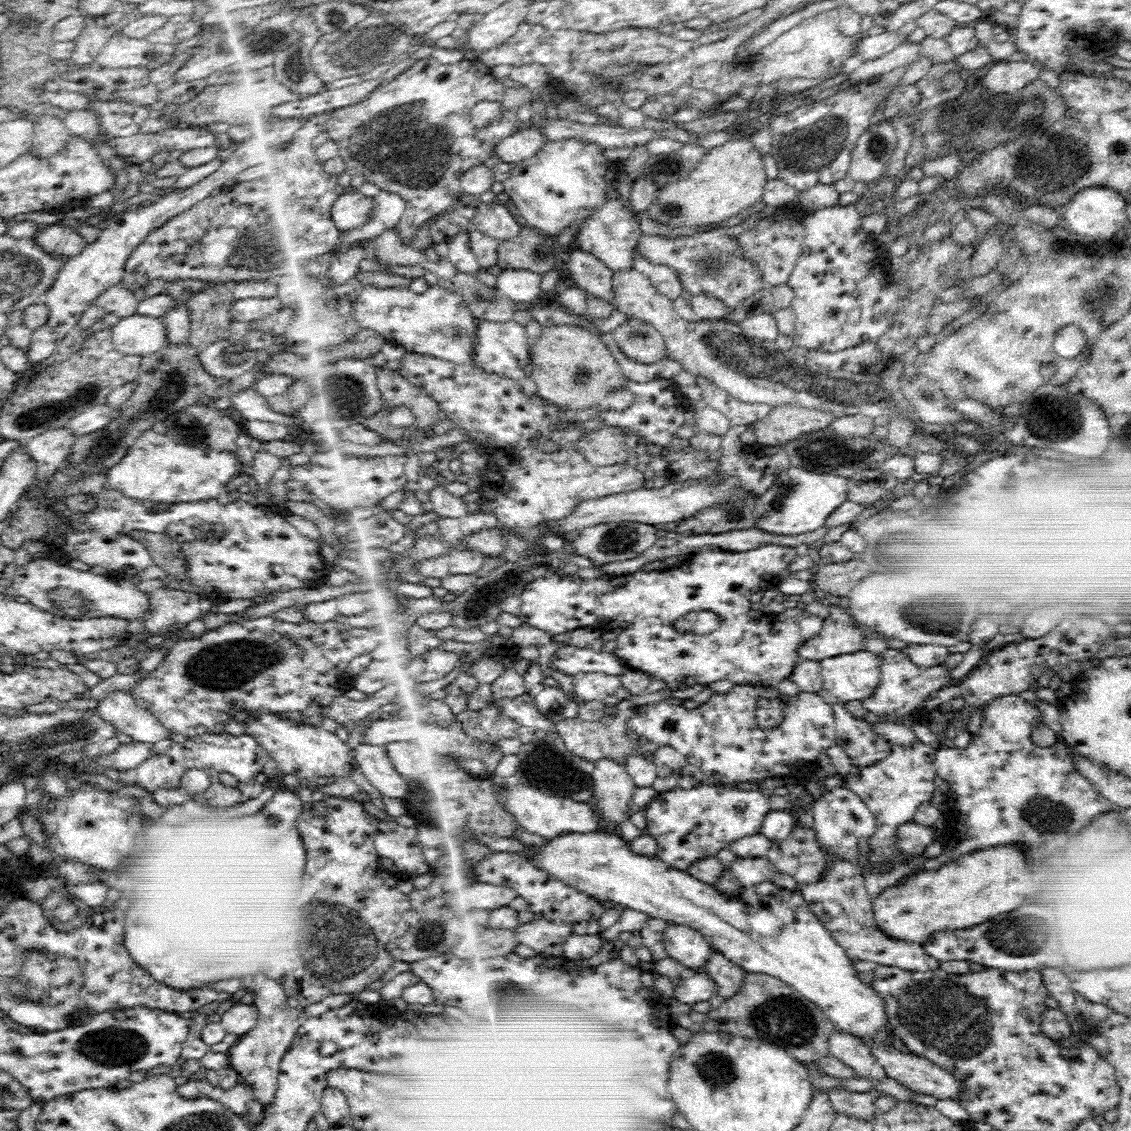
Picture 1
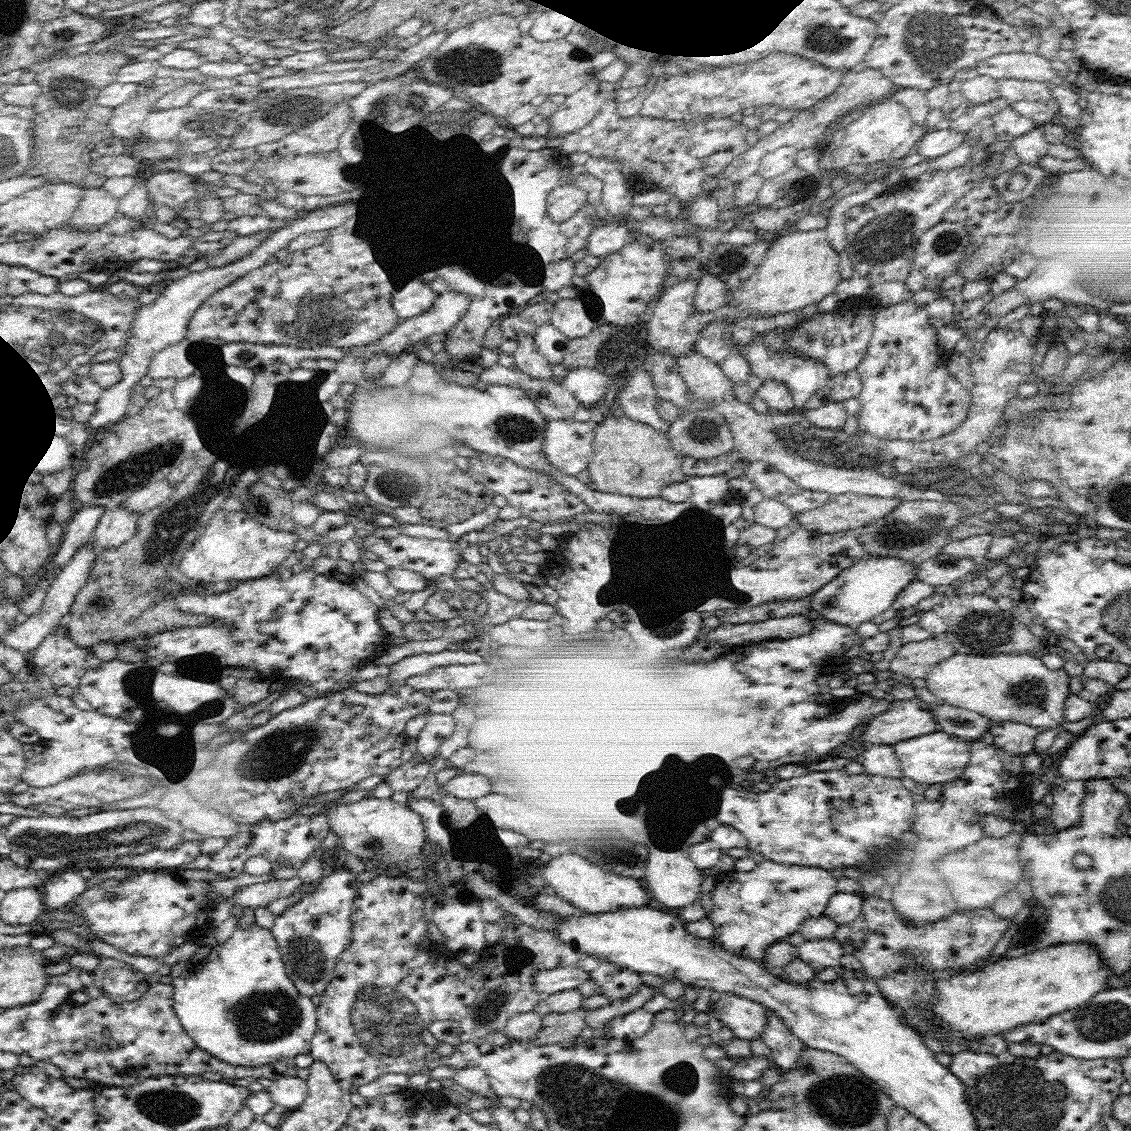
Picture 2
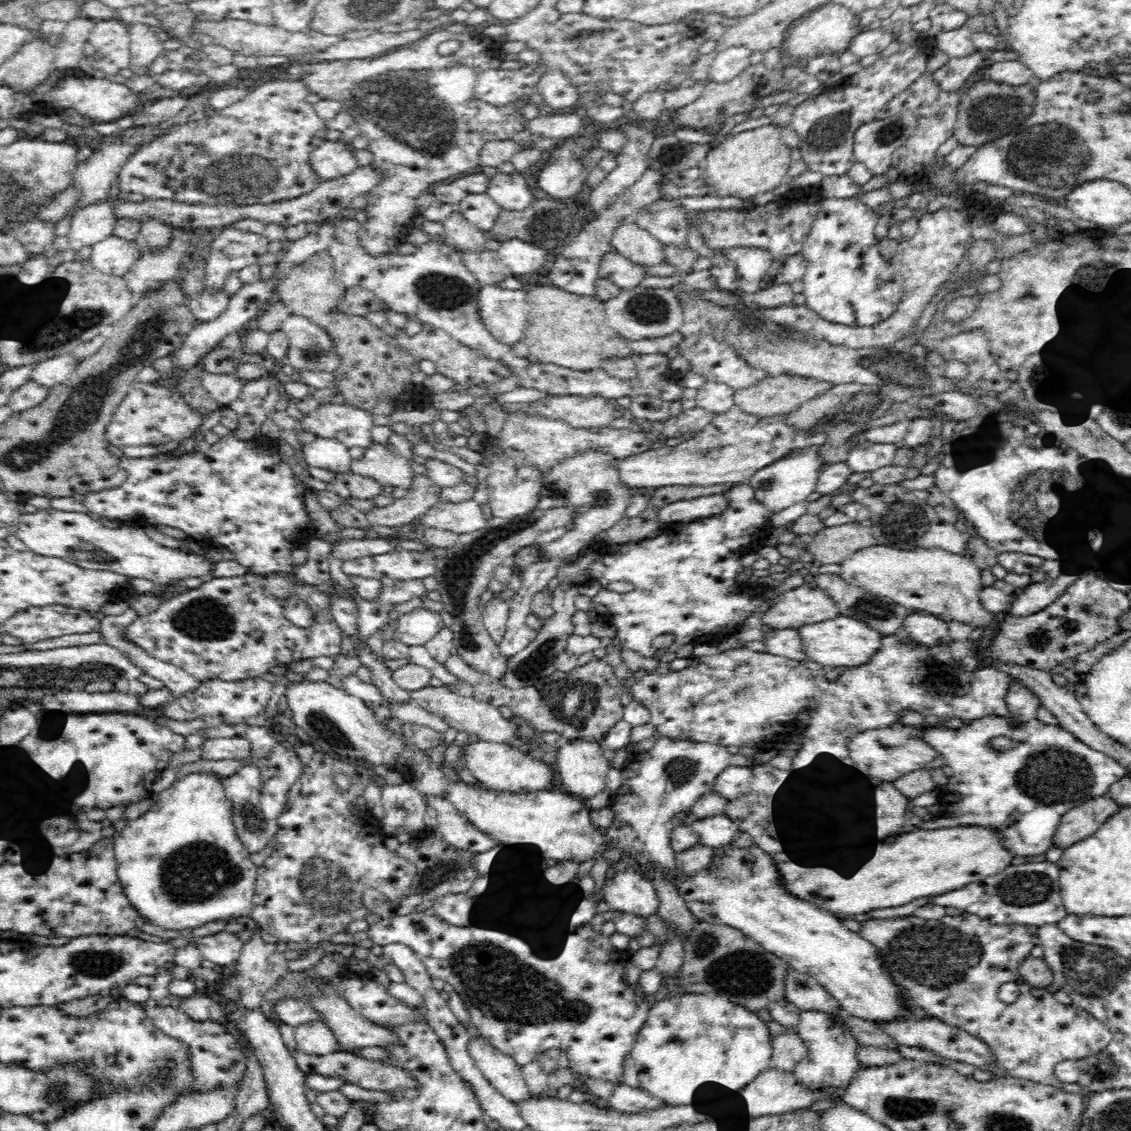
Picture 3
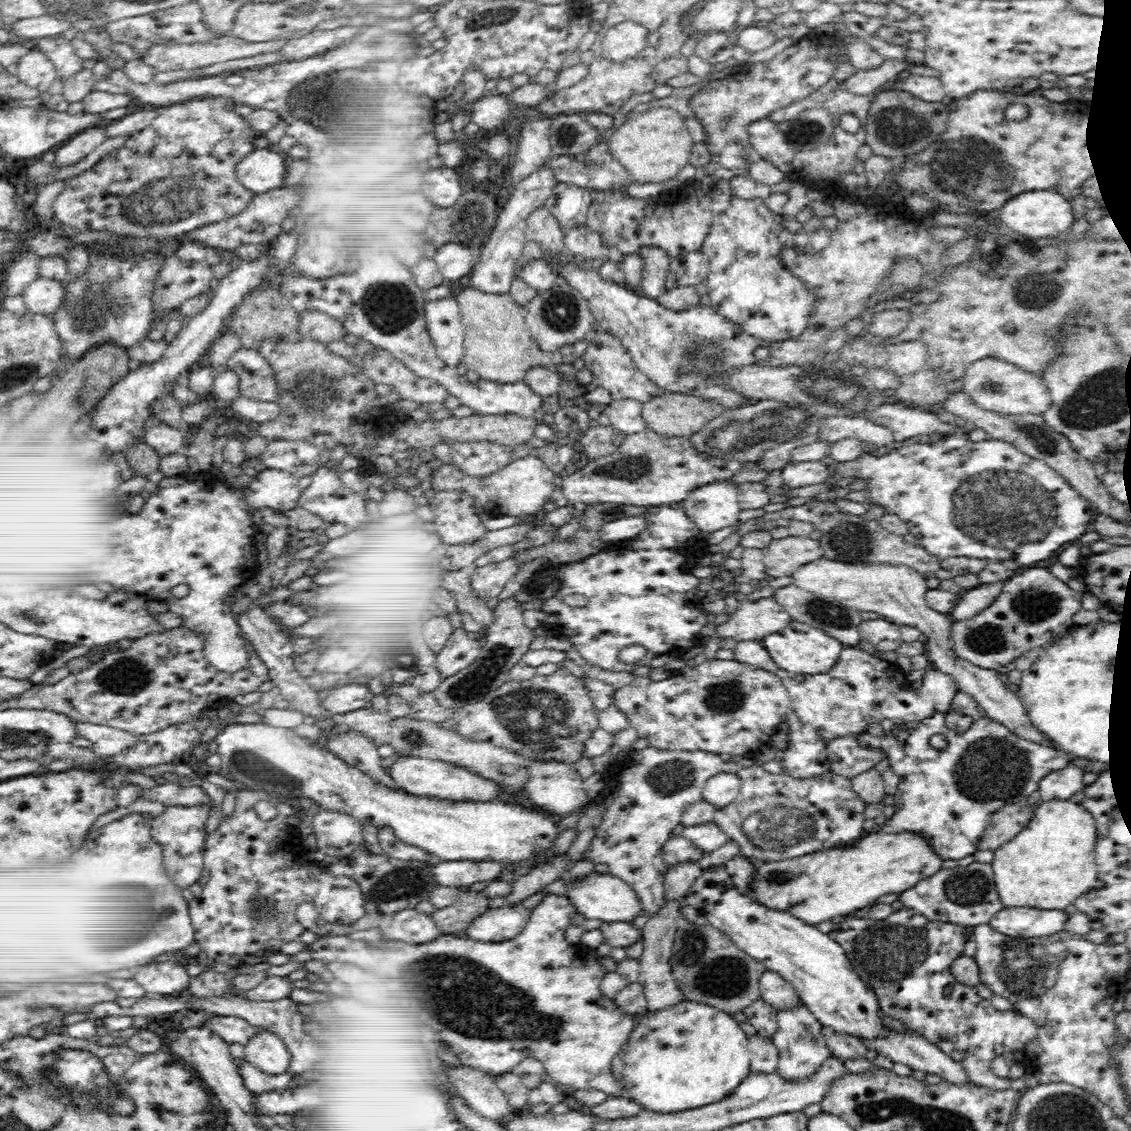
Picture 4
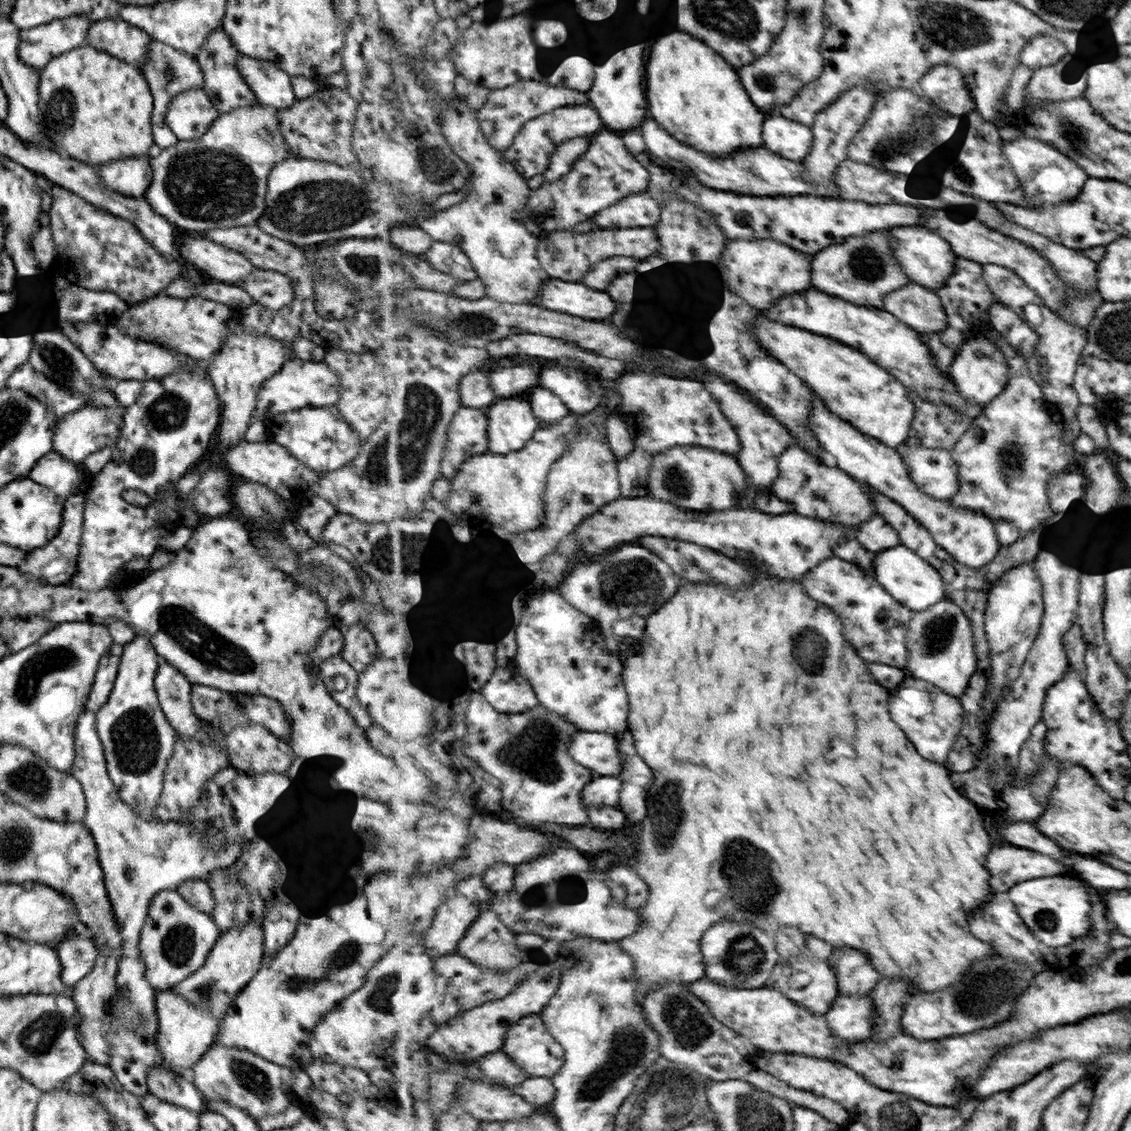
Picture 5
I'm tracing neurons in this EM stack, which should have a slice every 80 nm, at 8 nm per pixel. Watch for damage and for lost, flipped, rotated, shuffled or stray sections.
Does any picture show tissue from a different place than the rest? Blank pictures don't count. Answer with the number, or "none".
5

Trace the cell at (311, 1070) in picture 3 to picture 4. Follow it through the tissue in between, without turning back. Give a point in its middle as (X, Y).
(257, 1082)

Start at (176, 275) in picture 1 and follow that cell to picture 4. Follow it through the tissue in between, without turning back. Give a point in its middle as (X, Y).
(183, 172)

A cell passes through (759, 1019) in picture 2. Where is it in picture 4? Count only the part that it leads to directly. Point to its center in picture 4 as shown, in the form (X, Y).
(602, 898)

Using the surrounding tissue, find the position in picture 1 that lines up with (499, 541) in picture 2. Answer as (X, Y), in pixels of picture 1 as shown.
(443, 456)

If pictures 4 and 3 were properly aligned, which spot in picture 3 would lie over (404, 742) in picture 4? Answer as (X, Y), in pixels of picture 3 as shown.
(468, 723)

